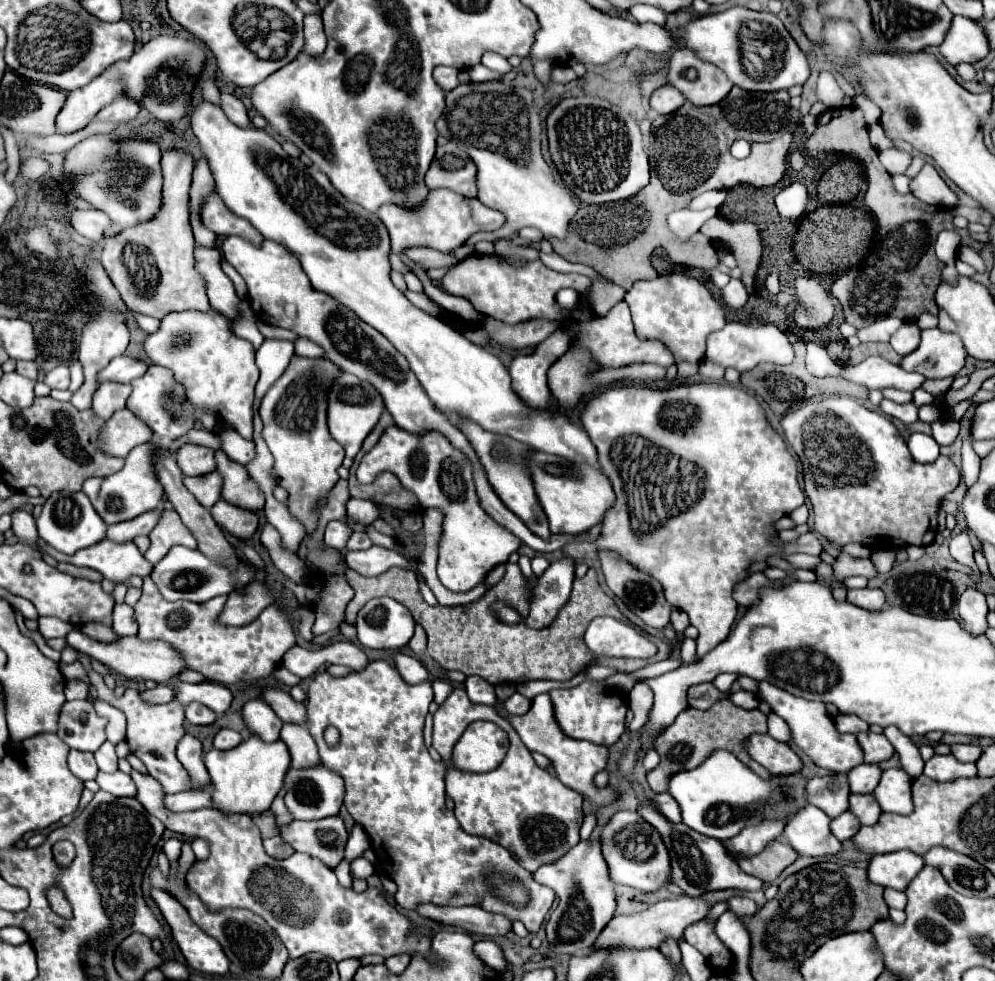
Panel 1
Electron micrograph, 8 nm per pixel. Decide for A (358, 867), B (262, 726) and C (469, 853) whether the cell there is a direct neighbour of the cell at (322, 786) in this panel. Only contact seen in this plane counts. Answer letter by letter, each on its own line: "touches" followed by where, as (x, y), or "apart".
A: apart
B: apart
C: touches (340, 776)

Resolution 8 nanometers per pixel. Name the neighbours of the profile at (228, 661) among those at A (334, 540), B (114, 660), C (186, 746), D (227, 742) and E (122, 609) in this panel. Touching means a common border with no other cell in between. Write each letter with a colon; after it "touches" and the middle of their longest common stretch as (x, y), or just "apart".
A: apart
B: touches (169, 643)
C: apart
D: apart
E: touches (136, 621)

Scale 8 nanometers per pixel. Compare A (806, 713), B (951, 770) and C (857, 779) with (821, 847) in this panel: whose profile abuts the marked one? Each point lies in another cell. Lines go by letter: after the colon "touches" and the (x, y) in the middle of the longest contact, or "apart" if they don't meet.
A: apart
B: apart
C: apart

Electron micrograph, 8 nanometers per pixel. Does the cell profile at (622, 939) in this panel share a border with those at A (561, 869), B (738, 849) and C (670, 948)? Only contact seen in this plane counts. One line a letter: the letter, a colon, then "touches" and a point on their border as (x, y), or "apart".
A: touches (601, 931)
B: apart
C: touches (668, 936)

